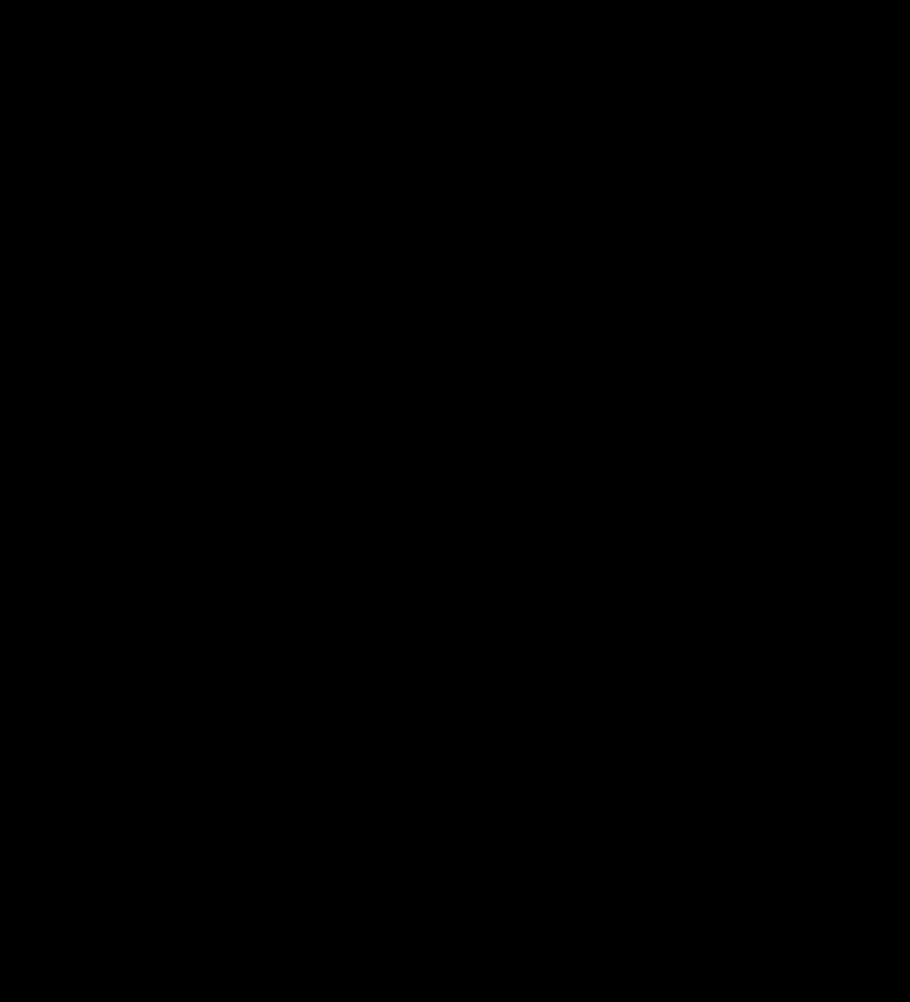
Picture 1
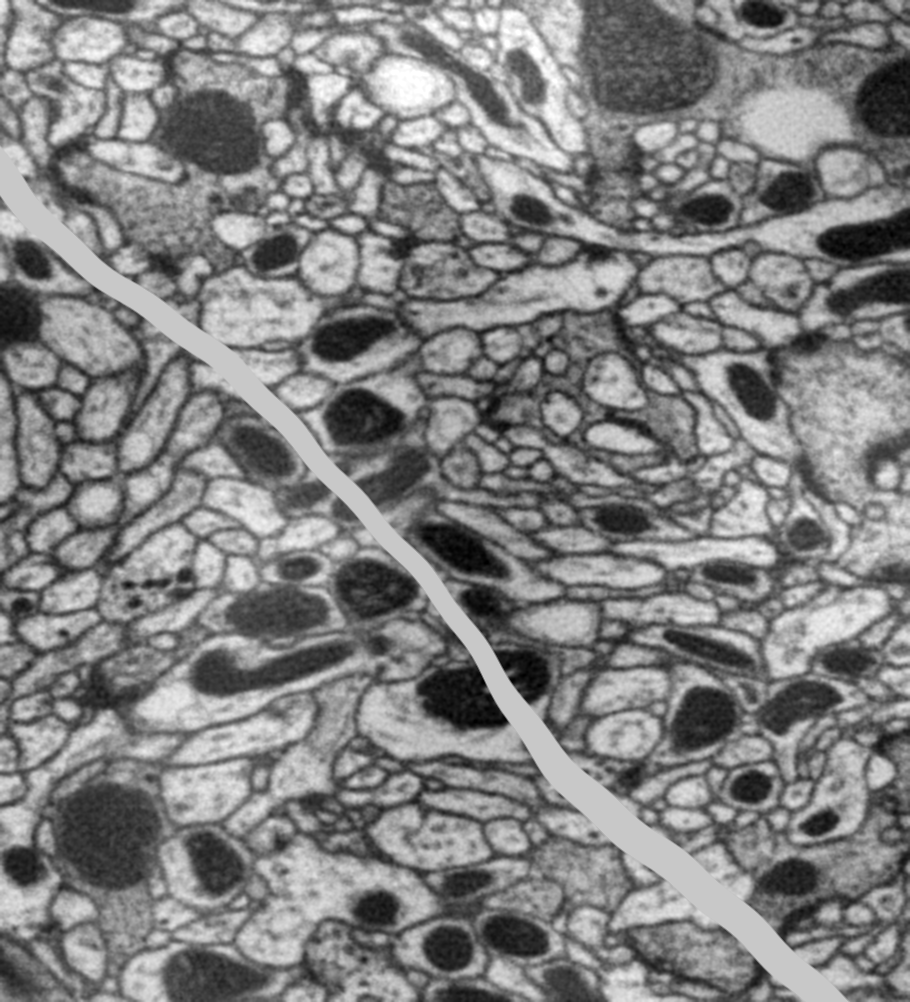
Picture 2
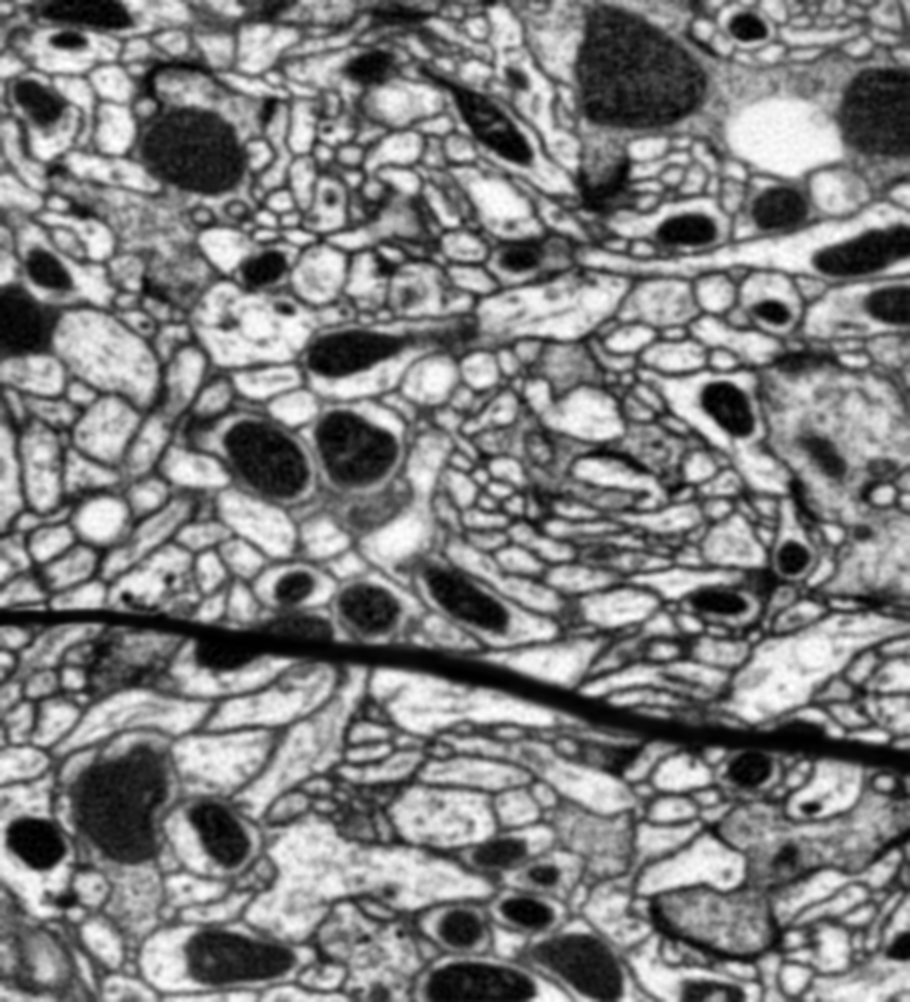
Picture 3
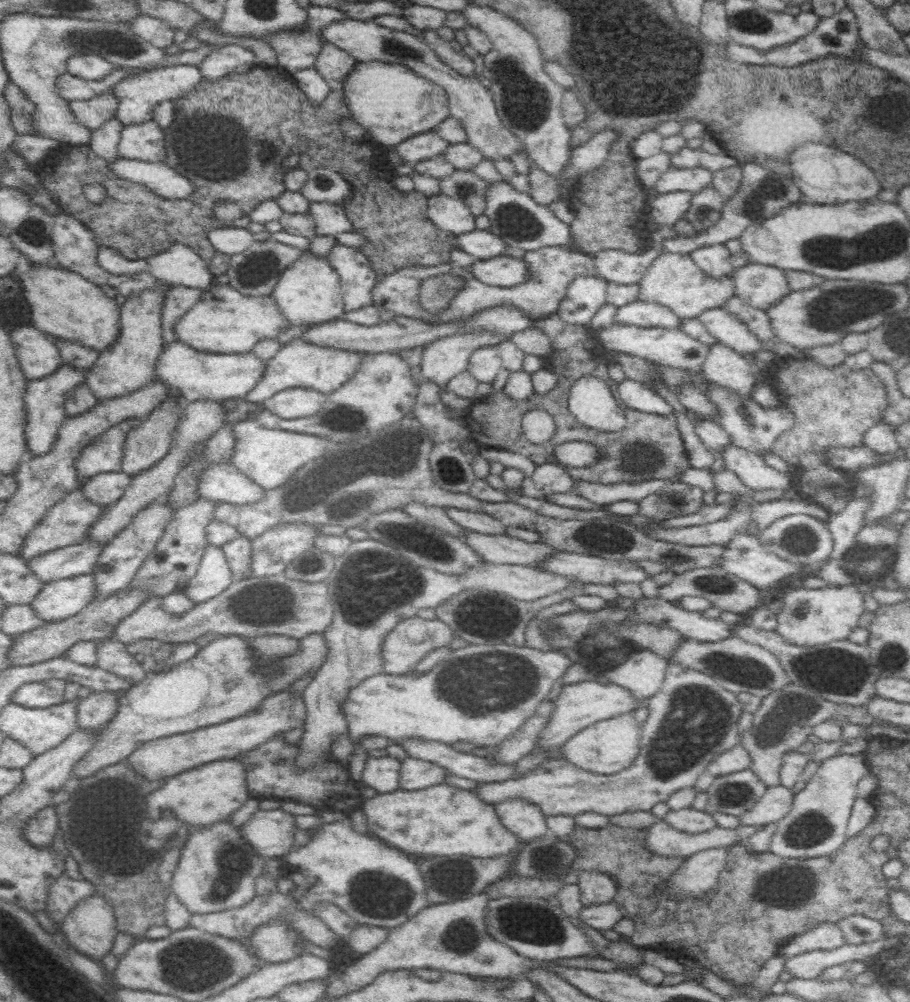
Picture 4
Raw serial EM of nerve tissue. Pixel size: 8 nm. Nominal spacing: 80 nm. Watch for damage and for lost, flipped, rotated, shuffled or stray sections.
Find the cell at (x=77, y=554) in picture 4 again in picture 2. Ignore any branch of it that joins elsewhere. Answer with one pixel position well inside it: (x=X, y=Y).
(x=37, y=572)

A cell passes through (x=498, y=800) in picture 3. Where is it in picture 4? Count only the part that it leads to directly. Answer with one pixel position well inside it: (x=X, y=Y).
(x=524, y=820)

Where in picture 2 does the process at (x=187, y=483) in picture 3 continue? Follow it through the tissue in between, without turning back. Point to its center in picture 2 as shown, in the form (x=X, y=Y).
(x=214, y=461)

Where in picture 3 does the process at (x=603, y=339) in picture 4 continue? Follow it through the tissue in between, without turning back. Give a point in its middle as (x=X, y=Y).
(x=689, y=356)

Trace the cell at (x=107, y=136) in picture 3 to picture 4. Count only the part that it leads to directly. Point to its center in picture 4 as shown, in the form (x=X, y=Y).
(x=141, y=142)

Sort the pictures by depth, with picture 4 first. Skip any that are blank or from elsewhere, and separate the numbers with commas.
4, 2, 3

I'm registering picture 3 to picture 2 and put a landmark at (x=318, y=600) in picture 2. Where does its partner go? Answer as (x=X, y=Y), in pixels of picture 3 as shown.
(x=317, y=623)

